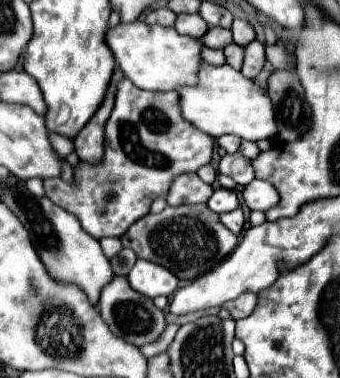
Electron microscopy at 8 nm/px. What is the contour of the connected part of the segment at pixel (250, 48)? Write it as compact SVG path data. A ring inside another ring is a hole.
M251 41L245 47L245 63L243 63L241 73L253 79L263 69L263 65L265 65L265 45L259 41Z

